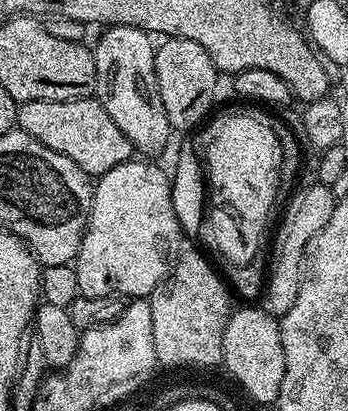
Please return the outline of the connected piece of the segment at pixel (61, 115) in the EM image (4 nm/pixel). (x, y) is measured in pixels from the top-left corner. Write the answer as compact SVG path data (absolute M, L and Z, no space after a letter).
M95 97L70 101L26 101L17 106L16 127L34 137L34 141L46 145L46 149L54 149L54 153L70 157L70 161L74 161L74 165L89 177L105 175L110 169L129 162L134 155L132 142L126 133L114 125L110 113L102 109L100 100Z

